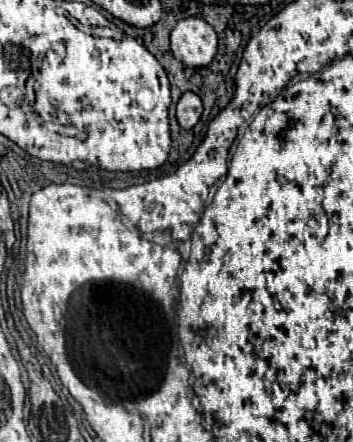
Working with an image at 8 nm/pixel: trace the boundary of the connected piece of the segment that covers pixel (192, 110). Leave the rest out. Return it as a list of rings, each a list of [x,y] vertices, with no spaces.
[[[194,92],[182,94],[178,106],[176,106],[176,116],[178,124],[186,130],[190,130],[202,116],[202,100]]]

